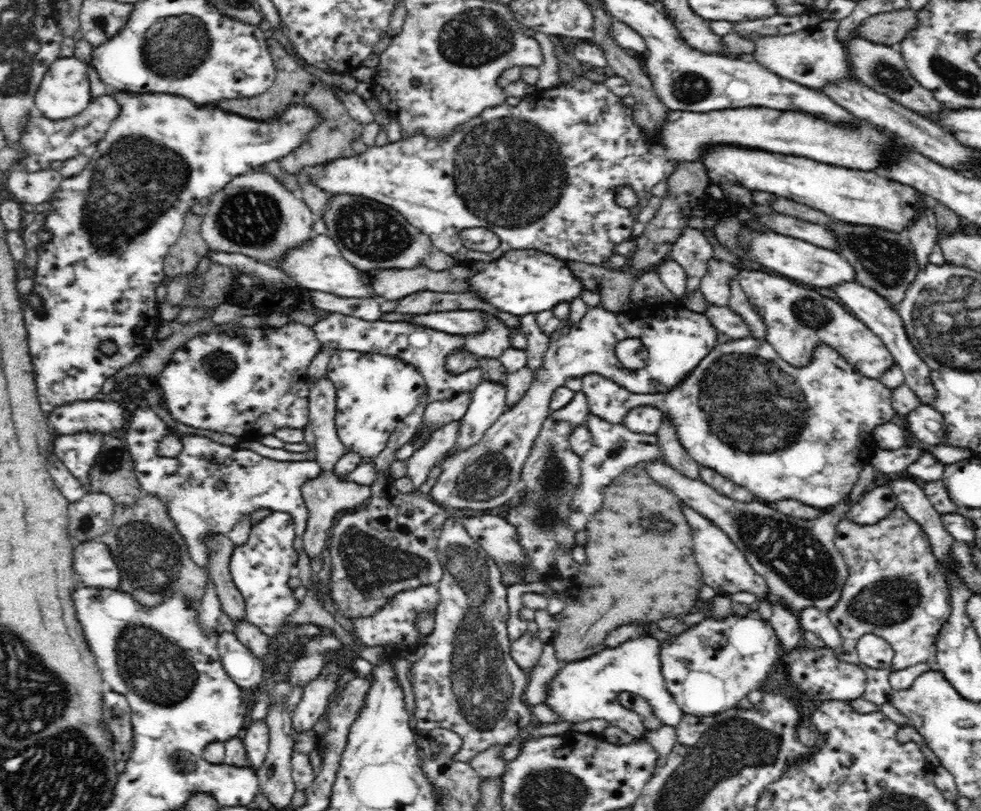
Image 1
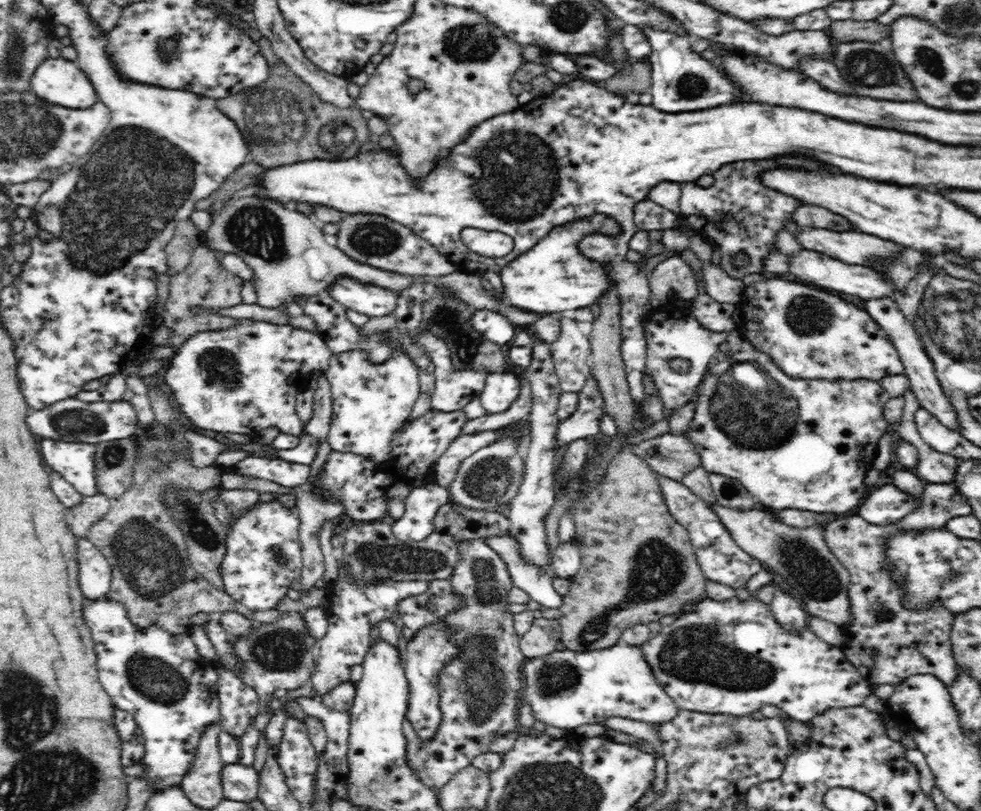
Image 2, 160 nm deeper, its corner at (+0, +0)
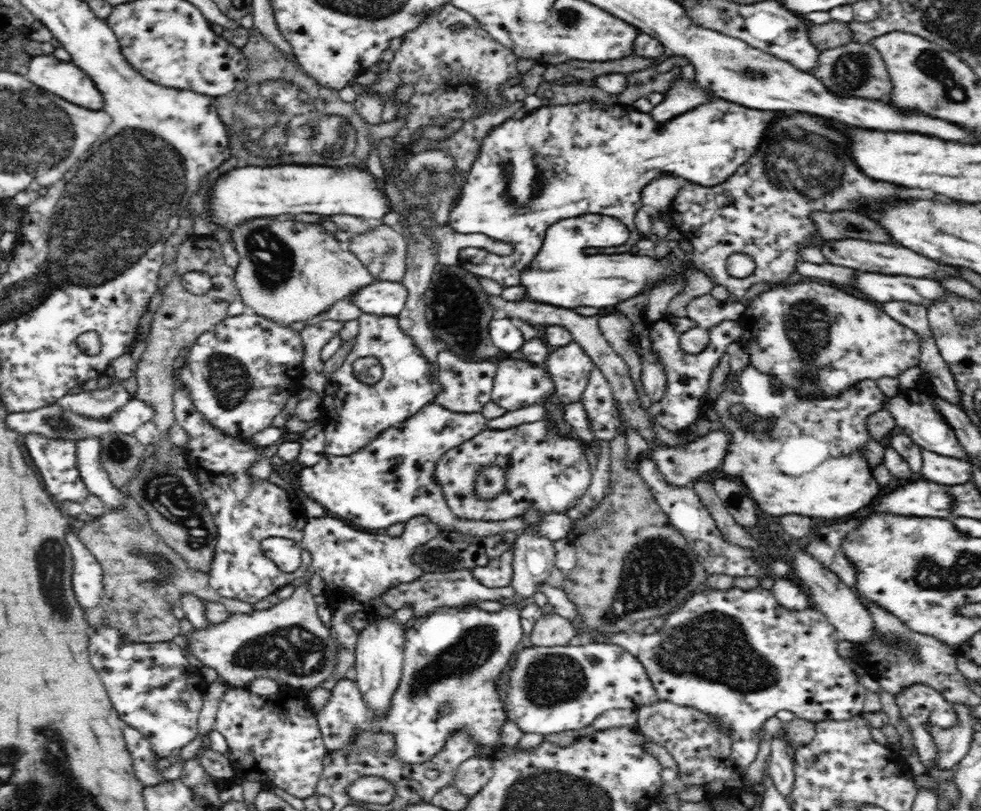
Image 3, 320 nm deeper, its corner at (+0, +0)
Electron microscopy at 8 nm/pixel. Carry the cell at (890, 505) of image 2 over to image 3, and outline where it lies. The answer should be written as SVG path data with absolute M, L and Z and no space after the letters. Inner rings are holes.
M920 480L886 494L876 506L876 512L950 519L956 508L952 502L956 501L952 500L952 494L948 494L946 486Z

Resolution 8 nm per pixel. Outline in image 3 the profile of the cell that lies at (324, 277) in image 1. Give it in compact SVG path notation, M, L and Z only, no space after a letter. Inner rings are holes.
M376 280L356 291L352 297L363 313L398 316L405 307L408 293L402 282Z

